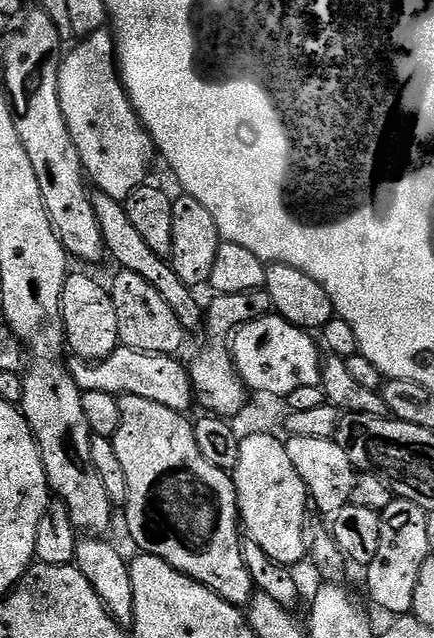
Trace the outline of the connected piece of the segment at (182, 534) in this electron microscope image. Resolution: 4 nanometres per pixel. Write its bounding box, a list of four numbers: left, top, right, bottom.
[113,394,255,608]

